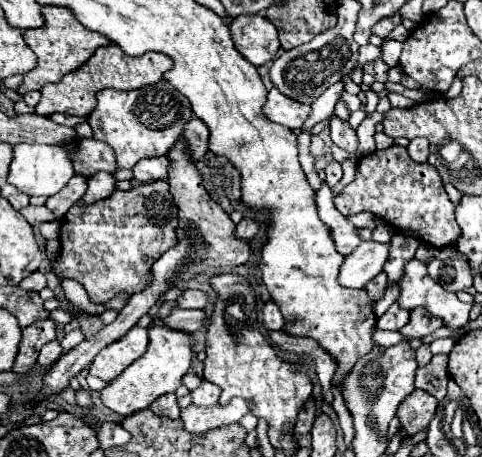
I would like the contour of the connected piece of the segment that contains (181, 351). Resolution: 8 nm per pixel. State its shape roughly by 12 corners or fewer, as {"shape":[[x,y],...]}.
{"shape":[[165,302],[149,326],[149,348],[99,394],[131,416],[181,386],[193,336],[169,330]]}

